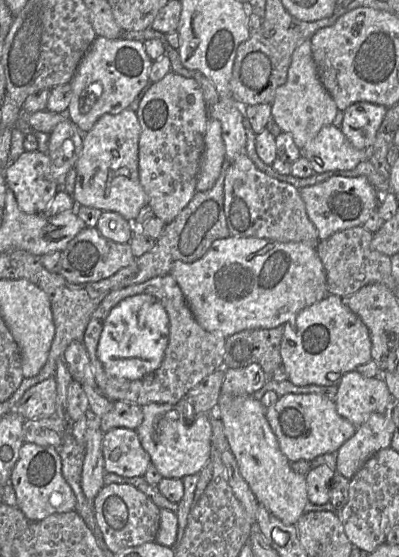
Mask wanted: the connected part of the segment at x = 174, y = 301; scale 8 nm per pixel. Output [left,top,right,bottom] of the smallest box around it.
[83,274,225,406]

